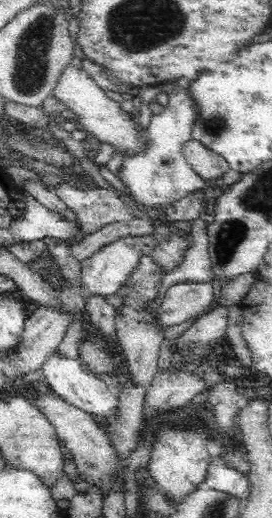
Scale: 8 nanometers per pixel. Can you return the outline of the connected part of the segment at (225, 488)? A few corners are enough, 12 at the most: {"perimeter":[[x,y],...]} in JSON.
{"perimeter":[[211,458],[202,486],[235,495],[244,502],[247,474]]}

